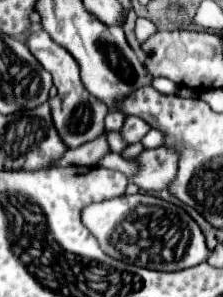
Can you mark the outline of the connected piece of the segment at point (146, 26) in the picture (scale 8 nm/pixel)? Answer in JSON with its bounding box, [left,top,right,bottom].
[135,19,157,43]

